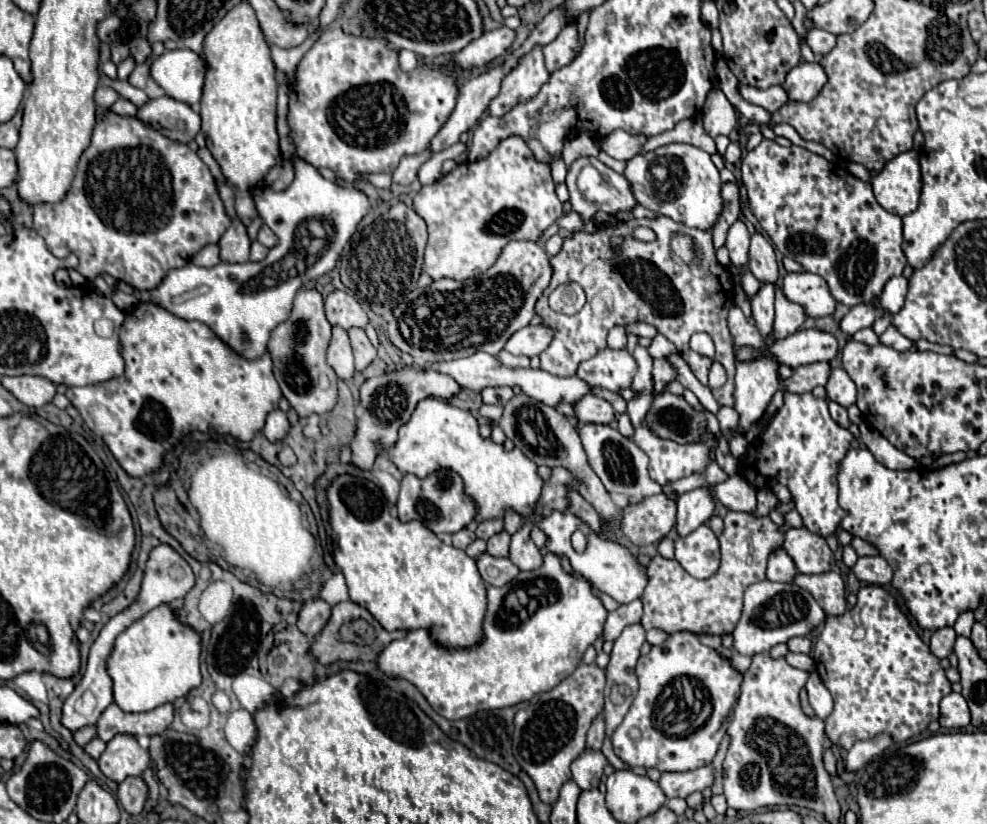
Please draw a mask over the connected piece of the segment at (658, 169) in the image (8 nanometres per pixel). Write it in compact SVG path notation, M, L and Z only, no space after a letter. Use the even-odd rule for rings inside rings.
M668 144L654 152L638 154L628 160L624 178L630 182L638 204L698 230L712 230L726 206L718 168L710 154L692 144Z

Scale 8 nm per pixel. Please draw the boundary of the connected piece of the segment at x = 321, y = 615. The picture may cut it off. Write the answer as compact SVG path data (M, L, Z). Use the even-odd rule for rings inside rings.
M322 598L304 602L304 606L300 610L300 616L298 616L298 628L304 634L316 636L328 624L330 614L332 614L332 606L326 600L322 600Z

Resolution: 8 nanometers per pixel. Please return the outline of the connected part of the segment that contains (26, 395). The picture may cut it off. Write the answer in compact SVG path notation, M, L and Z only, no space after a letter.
M14 376L2 378L6 390L10 390L22 404L30 408L42 408L52 402L56 394L56 384L42 376Z

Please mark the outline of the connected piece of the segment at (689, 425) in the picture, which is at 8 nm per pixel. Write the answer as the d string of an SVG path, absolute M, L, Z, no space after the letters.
M670 392L654 398L644 424L658 438L674 440L678 444L698 444L702 442L702 436L710 432L706 414L690 406L684 396Z

